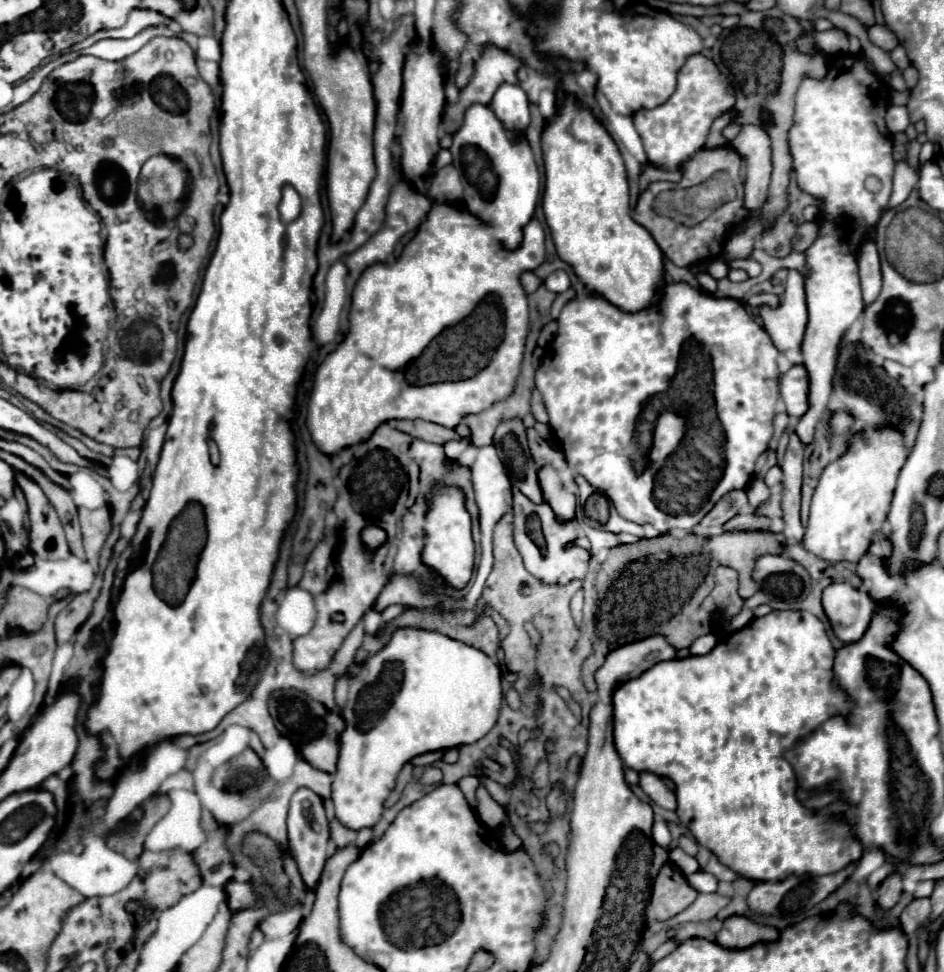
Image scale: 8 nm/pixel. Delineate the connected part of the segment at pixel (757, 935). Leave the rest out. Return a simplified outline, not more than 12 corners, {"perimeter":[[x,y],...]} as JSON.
{"perimeter":[[746,916],[724,920],[716,942],[748,948],[778,938],[778,930]]}

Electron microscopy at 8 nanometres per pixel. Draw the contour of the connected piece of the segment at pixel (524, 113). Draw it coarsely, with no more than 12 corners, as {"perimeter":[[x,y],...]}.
{"perimeter":[[498,86],[490,108],[502,124],[522,132],[530,122],[520,86]]}

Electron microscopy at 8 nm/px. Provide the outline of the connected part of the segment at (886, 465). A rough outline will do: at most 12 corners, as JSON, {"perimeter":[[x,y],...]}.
{"perimeter":[[862,428],[820,476],[804,546],[860,562],[884,530],[904,436]]}

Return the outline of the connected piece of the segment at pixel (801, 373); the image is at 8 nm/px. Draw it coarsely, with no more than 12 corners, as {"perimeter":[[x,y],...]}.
{"perimeter":[[792,366],[780,380],[788,416],[808,412],[808,372]]}

